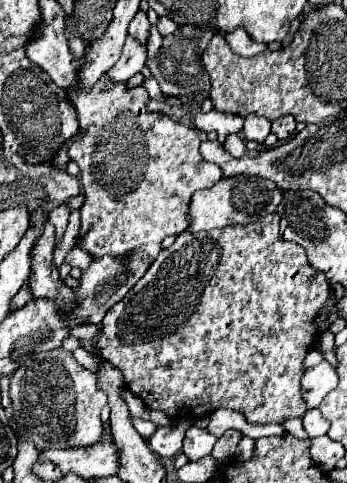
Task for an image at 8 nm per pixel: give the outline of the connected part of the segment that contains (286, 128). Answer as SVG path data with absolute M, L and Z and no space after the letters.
M280 117L276 121L272 121L272 133L278 137L278 141L286 141L294 135L296 129L296 121L294 117Z

